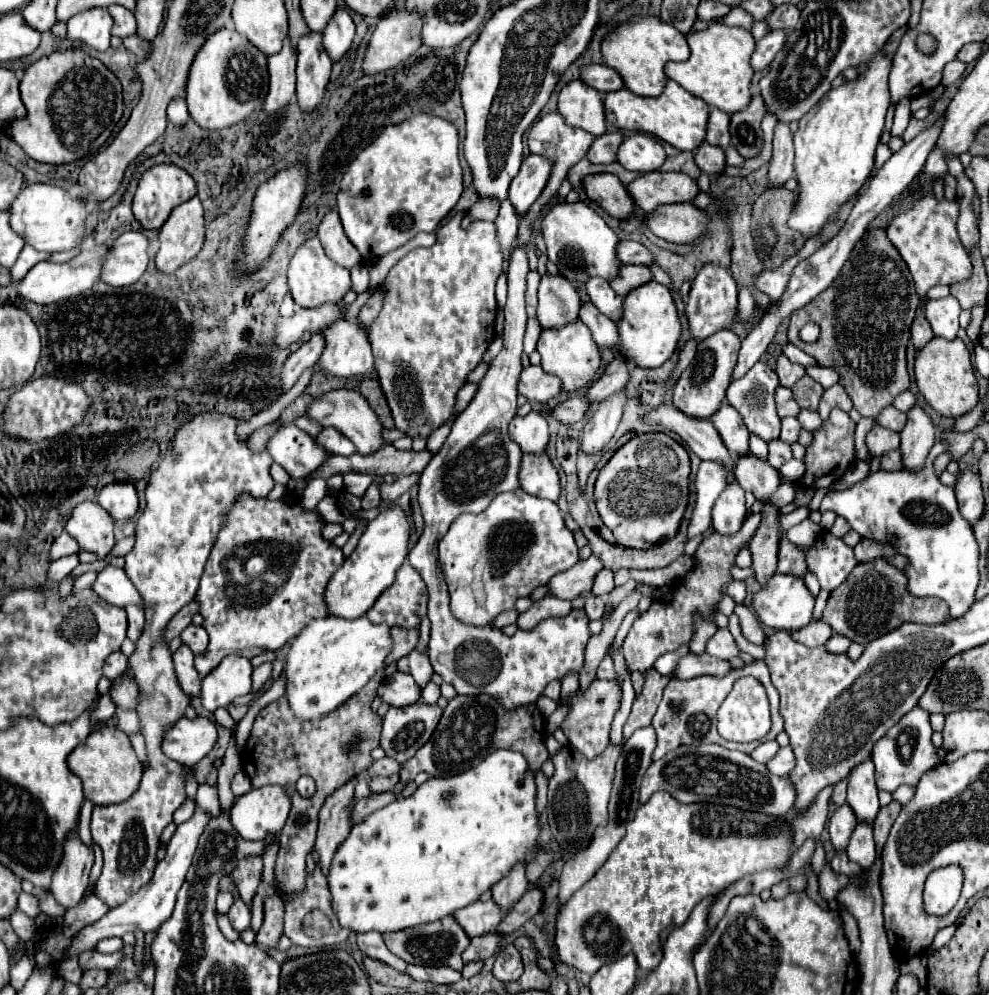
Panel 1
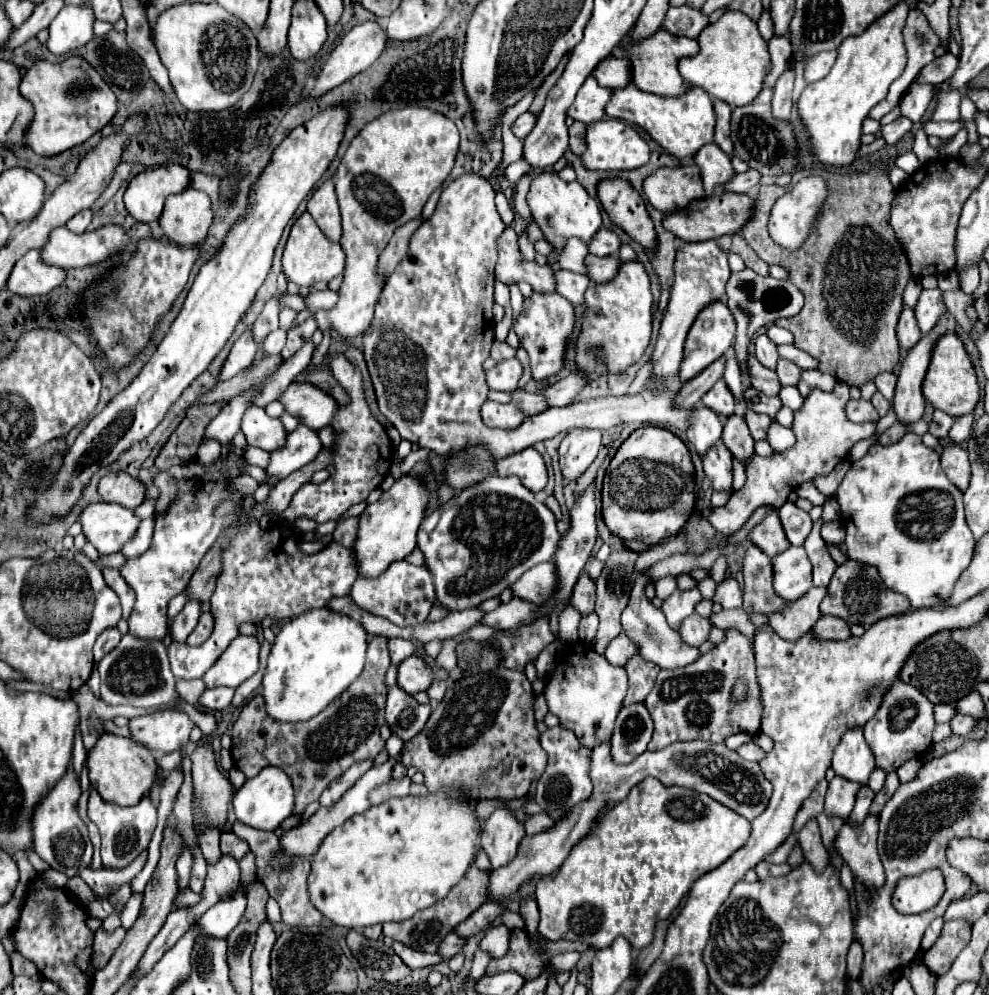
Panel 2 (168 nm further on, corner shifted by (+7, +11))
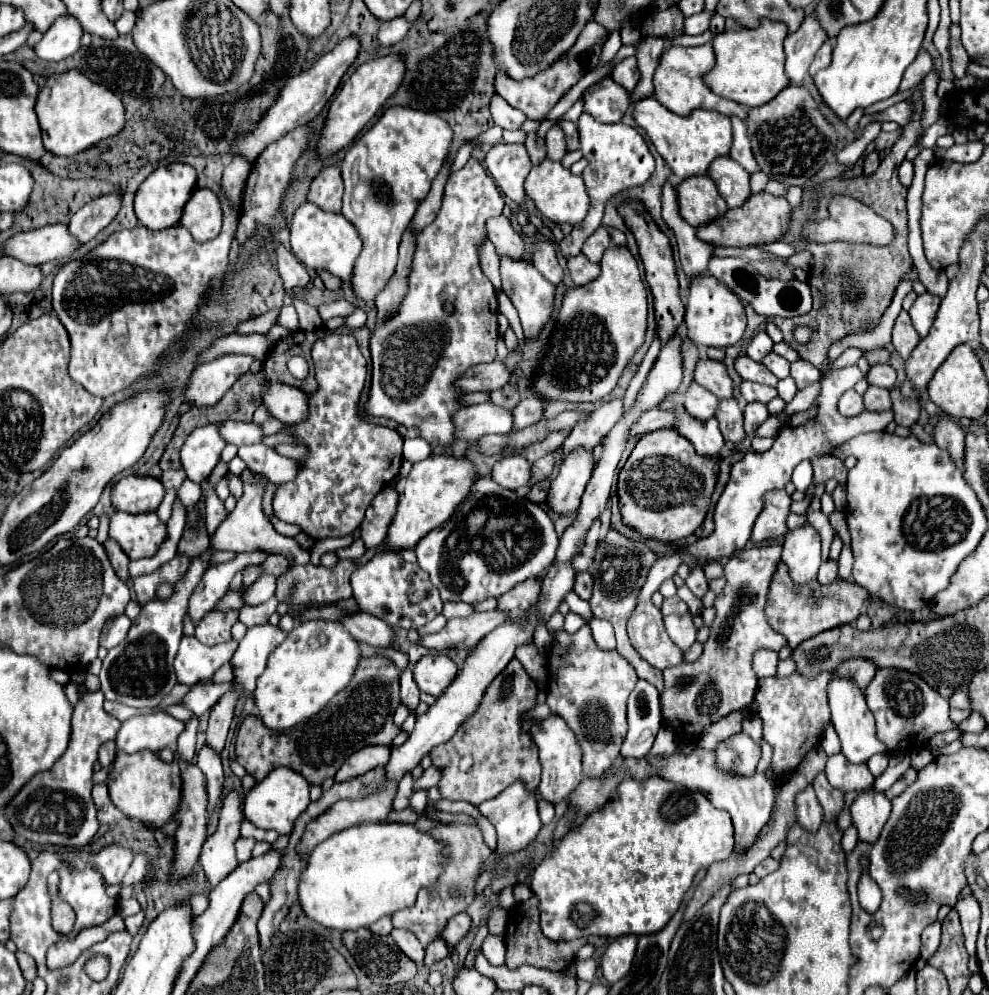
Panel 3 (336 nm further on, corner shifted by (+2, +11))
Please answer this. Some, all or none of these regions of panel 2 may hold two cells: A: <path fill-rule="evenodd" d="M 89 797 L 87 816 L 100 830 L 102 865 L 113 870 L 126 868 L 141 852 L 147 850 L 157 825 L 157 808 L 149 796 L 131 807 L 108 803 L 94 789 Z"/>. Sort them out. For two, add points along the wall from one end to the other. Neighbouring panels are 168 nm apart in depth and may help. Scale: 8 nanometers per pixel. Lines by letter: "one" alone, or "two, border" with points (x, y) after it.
A: one

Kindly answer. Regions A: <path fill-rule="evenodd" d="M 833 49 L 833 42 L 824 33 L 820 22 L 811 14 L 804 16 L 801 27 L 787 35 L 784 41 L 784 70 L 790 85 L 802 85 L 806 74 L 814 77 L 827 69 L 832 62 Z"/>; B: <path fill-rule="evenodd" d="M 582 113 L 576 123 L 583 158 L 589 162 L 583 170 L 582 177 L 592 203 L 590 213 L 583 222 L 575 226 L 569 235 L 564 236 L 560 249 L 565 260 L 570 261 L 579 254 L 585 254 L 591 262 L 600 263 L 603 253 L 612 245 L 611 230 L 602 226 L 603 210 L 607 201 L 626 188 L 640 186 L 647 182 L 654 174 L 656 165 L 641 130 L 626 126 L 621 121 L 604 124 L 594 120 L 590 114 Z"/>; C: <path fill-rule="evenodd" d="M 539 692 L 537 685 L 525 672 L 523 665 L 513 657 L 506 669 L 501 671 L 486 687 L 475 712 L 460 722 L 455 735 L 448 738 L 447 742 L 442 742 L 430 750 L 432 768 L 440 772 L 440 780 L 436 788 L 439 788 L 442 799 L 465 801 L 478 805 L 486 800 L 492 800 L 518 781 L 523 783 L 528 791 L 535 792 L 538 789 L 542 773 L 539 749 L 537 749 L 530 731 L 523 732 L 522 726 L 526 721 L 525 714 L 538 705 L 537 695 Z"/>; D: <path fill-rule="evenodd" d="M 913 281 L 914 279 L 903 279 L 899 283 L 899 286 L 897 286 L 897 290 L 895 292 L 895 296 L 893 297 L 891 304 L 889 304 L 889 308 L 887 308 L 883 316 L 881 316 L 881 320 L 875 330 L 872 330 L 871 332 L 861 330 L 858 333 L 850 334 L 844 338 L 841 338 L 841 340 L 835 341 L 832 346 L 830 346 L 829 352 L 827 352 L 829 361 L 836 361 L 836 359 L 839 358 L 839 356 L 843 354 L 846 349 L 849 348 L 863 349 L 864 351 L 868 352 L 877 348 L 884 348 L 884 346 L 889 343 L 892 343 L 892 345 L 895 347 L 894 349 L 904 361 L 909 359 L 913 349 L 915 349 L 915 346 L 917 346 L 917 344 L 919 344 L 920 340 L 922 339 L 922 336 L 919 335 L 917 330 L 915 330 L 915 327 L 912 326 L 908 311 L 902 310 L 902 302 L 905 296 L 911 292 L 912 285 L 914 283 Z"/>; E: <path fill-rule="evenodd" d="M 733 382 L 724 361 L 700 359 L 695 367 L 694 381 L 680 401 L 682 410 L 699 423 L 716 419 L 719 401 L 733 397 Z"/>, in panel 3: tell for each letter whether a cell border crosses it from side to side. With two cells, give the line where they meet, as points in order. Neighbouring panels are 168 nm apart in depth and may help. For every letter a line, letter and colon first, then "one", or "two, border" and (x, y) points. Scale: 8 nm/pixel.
A: two, border (828, 41), (825, 41), (816, 51), (808, 67), (808, 72)
B: two, border (601, 224), (582, 244), (582, 253)
C: one
D: two, border (901, 309), (892, 326), (892, 342)
E: two, border (694, 380), (707, 390), (720, 400)

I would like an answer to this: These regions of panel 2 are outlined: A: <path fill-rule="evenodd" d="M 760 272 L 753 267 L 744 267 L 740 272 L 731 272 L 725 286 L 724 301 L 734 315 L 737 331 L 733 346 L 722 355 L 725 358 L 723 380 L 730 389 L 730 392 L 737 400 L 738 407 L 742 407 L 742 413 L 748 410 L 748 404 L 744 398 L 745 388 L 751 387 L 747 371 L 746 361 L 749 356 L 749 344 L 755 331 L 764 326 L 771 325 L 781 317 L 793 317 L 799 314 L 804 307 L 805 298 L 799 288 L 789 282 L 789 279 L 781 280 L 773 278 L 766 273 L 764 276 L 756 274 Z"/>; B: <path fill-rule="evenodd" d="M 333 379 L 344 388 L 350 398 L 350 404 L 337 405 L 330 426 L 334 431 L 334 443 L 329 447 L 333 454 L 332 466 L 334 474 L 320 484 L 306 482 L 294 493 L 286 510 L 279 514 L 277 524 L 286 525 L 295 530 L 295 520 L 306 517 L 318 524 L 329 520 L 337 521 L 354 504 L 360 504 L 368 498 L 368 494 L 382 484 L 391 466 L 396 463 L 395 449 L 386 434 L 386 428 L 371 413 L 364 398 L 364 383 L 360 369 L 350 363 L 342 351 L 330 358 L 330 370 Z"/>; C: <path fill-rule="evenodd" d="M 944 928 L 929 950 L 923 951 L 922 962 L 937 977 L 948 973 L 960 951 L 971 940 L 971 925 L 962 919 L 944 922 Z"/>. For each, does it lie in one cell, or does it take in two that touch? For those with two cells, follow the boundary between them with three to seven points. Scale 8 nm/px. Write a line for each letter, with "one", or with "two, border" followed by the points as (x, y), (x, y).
A: two, border (733, 346), (735, 351), (734, 357), (741, 374), (741, 385), (744, 388)
B: one
C: one

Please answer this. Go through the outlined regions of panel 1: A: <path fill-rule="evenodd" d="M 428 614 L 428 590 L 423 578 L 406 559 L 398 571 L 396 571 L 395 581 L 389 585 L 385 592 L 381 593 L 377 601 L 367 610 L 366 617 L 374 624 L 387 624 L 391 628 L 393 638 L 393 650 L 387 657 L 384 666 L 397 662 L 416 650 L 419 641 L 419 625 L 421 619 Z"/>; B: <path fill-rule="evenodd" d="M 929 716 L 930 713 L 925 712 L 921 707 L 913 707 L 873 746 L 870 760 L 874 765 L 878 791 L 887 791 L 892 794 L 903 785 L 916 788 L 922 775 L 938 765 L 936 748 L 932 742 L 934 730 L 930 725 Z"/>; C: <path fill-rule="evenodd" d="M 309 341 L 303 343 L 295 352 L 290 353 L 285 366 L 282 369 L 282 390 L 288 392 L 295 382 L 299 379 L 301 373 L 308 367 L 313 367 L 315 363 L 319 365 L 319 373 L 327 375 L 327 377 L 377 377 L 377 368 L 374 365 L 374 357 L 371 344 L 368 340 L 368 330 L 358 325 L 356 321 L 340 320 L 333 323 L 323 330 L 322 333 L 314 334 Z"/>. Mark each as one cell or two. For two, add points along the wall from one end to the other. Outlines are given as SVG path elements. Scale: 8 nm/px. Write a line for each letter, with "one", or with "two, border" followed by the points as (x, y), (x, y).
A: two, border (391, 628), (394, 626), (418, 628)
B: one
C: two, border (322, 333), (325, 339), (325, 346), (318, 356), (317, 362)

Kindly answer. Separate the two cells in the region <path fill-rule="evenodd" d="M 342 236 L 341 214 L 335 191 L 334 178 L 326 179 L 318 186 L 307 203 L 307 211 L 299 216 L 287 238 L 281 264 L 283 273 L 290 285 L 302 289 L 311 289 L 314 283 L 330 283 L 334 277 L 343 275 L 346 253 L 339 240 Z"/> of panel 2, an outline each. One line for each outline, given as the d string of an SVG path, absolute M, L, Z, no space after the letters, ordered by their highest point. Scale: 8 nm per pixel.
M334 178L326 179L318 186L316 192L308 200L307 211L327 238L333 242L339 242L342 236L341 214Z
M304 211L296 219L285 245L281 264L290 285L298 289L302 289L301 286L307 286L306 289L311 289L314 283L330 283L334 277L343 275L346 253L344 253L342 245L327 238L308 211Z

